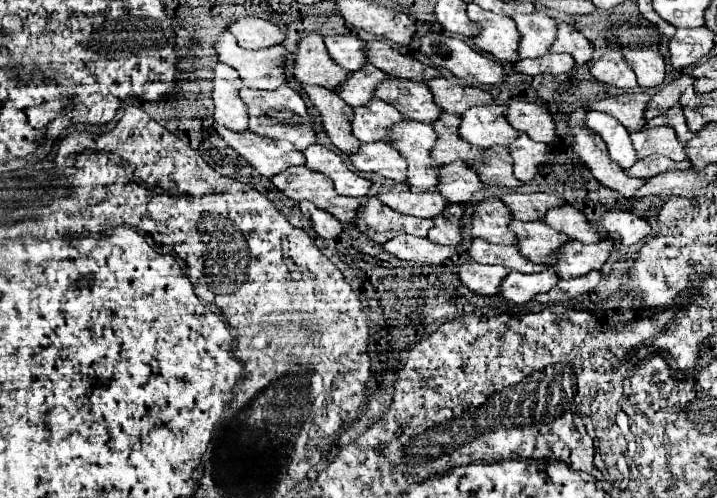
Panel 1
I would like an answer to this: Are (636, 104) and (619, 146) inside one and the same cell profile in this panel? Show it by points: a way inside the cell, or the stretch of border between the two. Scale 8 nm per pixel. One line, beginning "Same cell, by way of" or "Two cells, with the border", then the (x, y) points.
Two cells, with the border (587, 110), (613, 115), (624, 125), (629, 134)

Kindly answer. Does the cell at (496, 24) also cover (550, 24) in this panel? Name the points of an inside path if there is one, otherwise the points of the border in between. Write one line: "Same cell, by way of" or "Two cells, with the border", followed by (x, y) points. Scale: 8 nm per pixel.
Two cells, with the border (512, 15), (515, 19), (517, 28), (520, 30), (521, 33), (521, 41), (519, 46), (519, 54), (521, 58)

